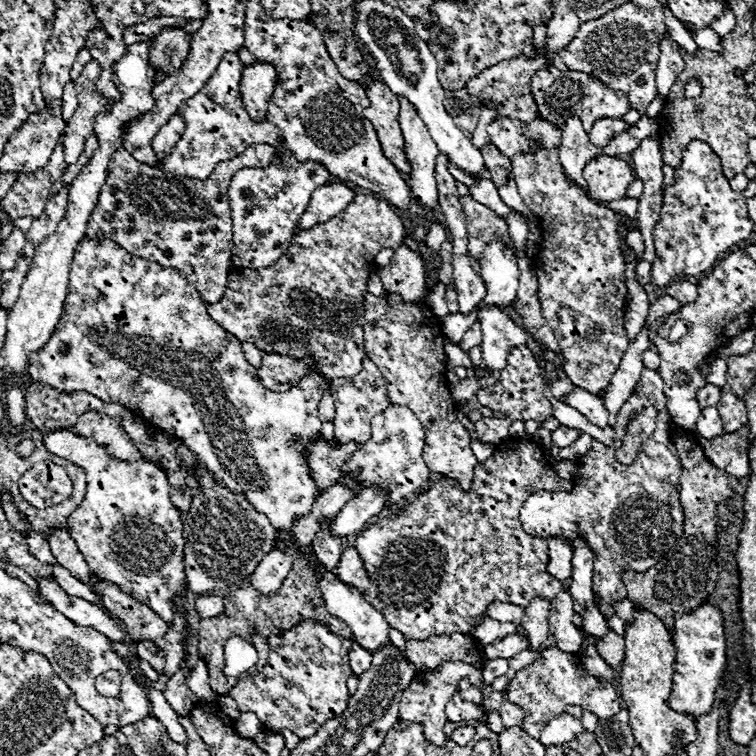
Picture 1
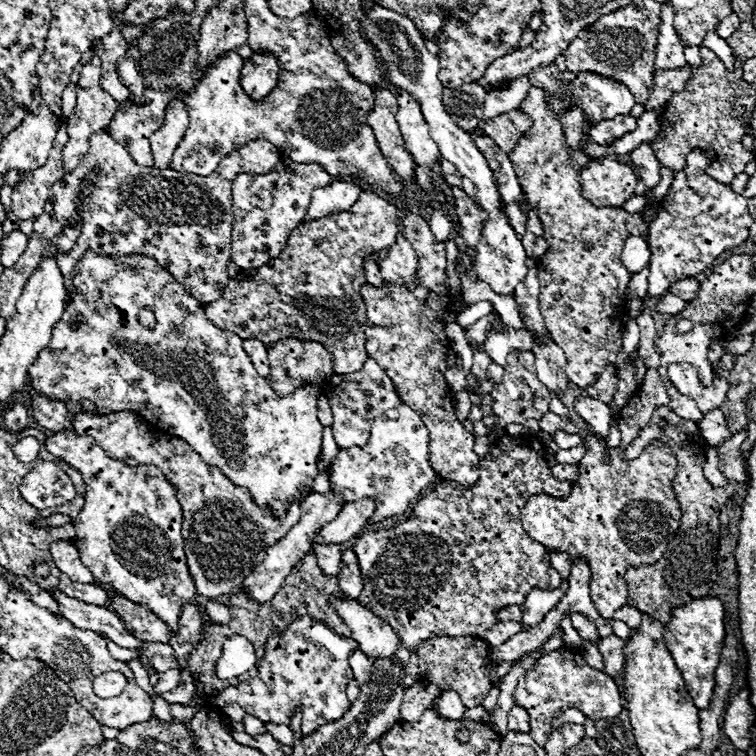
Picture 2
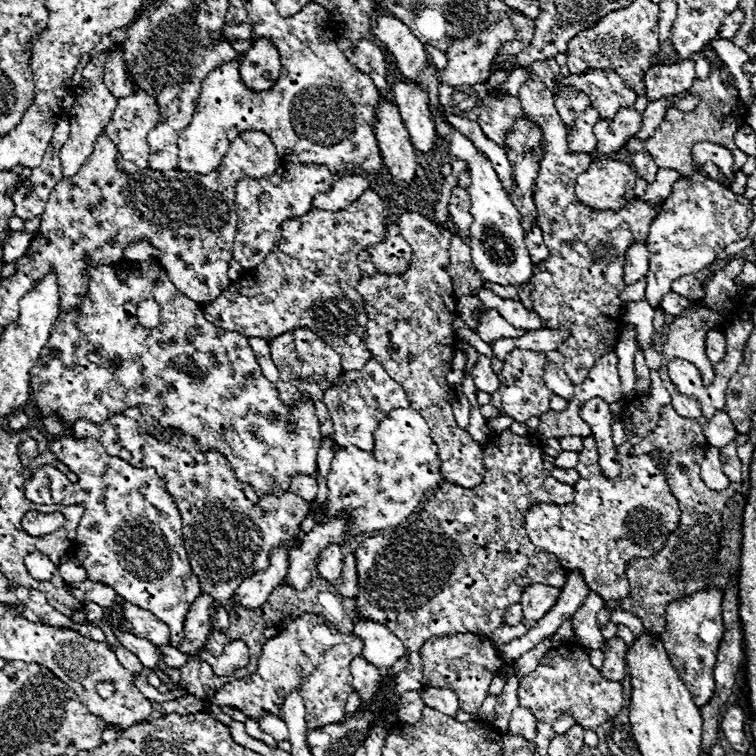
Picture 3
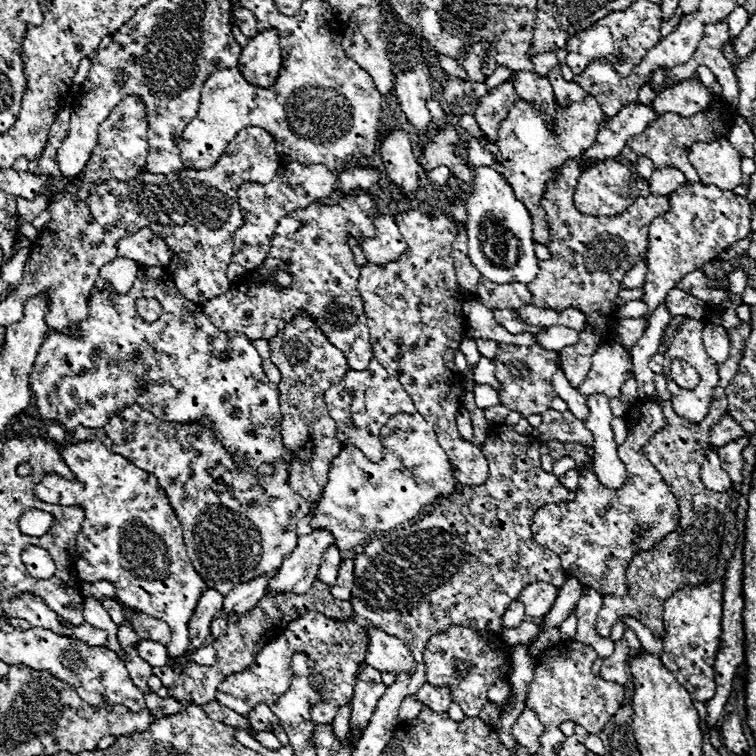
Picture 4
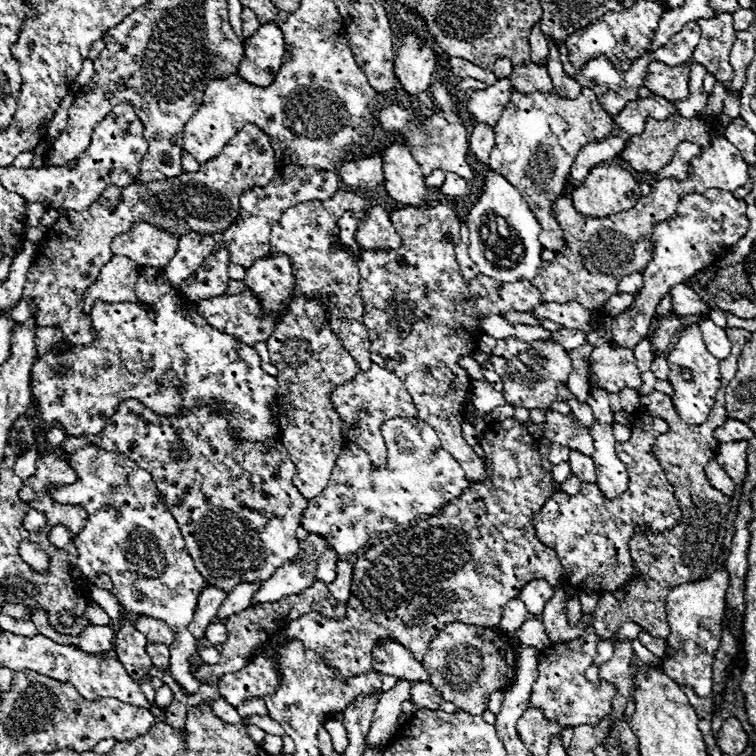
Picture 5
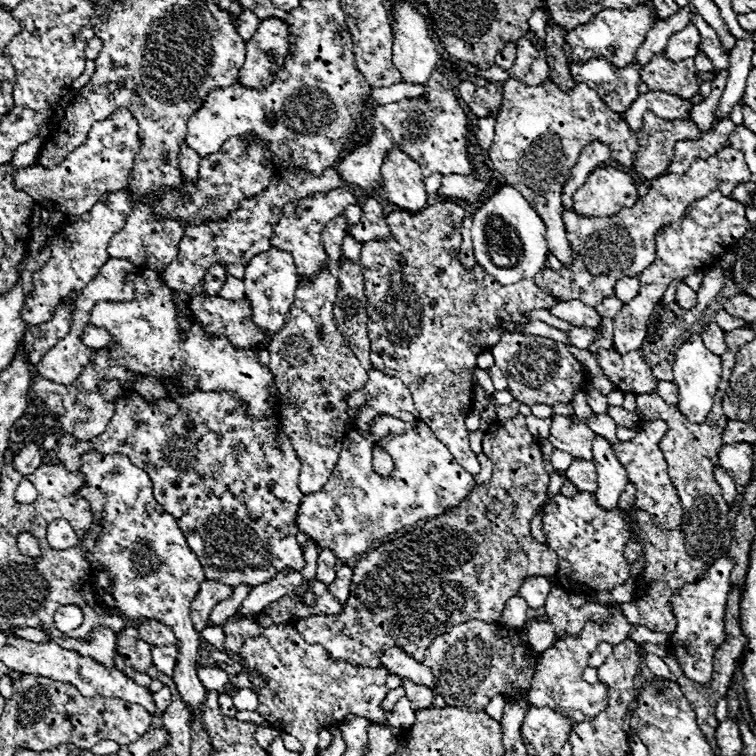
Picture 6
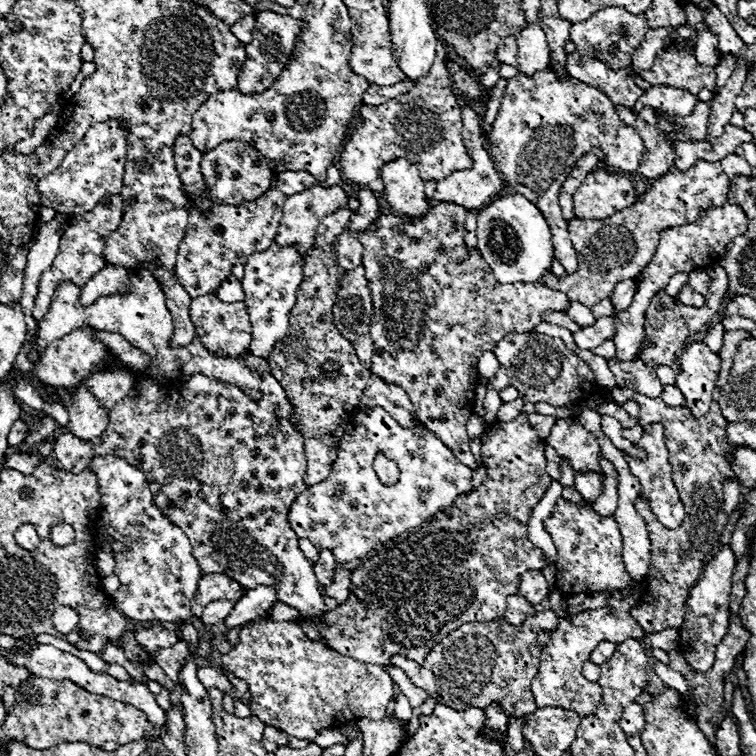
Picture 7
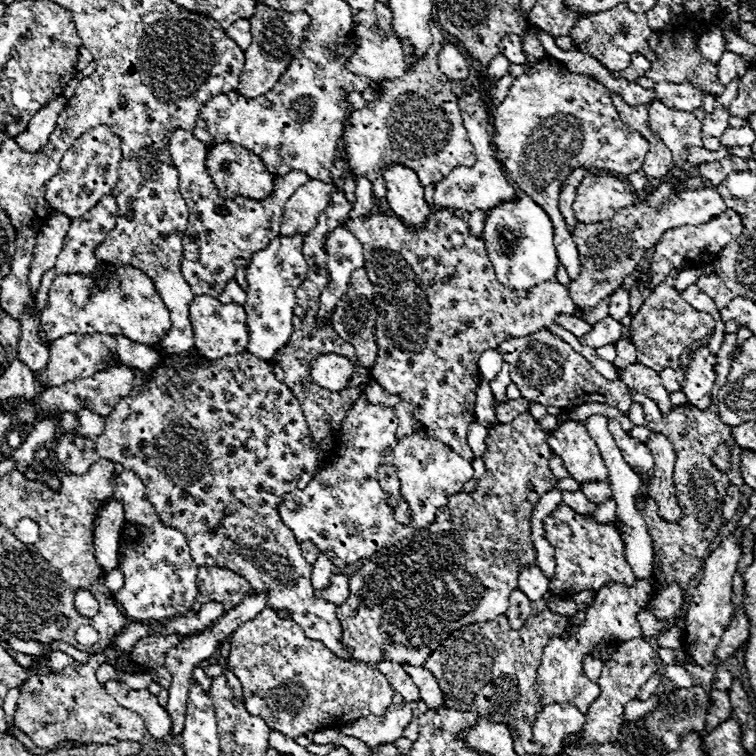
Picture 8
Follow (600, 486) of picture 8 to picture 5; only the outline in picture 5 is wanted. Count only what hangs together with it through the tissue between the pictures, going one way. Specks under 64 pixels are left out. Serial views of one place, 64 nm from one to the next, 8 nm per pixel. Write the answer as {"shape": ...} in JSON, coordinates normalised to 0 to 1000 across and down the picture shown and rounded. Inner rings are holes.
{"shape":[[[754,598],[754,622],[759,630],[765,630],[767,638],[788,638],[786,611],[780,603],[772,603],[767,598]]]}

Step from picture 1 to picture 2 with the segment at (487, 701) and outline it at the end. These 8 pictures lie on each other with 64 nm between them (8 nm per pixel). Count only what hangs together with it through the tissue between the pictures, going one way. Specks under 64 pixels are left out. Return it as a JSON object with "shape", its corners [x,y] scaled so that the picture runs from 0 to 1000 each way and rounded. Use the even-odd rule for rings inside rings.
{"shape":[[[556,897],[556,902],[550,907],[537,910],[534,923],[532,923],[532,934],[529,934],[532,952],[550,955],[558,950],[561,939],[577,939],[574,923],[582,915],[585,915],[585,910],[579,910],[577,905],[571,905],[569,899],[561,899],[561,897]]]}

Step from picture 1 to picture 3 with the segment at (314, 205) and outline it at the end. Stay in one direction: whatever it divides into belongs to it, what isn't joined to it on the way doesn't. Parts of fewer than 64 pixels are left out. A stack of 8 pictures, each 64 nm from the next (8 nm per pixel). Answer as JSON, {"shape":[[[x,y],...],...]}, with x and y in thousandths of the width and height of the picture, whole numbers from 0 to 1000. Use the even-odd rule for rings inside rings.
{"shape":[[[452,233],[434,254],[423,254],[413,265],[413,275],[421,278],[452,278],[460,270],[466,270],[479,254],[489,249],[489,241],[479,233]]]}

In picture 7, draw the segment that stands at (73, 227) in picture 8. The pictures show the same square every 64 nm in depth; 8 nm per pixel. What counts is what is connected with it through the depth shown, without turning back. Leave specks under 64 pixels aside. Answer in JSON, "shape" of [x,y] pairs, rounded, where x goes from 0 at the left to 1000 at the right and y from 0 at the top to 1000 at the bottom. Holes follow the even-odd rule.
{"shape":[[[138,259],[132,265],[132,270],[127,270],[127,275],[122,280],[114,280],[108,286],[95,286],[90,291],[90,302],[82,307],[79,312],[79,328],[77,336],[69,347],[66,354],[61,354],[53,365],[53,376],[50,376],[50,392],[45,399],[45,410],[42,410],[42,421],[50,426],[56,423],[69,402],[69,392],[77,381],[79,373],[93,370],[101,378],[111,378],[127,360],[132,360],[140,352],[138,344],[138,323],[140,315],[159,299],[159,291],[164,286],[164,267],[159,259]]]}

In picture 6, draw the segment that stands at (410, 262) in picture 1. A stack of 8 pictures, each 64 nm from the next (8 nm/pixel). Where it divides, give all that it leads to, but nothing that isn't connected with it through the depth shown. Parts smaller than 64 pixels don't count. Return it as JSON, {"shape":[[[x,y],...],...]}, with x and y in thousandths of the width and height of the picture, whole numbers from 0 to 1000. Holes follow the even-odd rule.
{"shape":[[[487,262],[476,275],[479,275],[479,288],[474,296],[466,299],[463,310],[471,312],[471,317],[476,317],[476,323],[516,315],[516,302],[511,296],[505,272],[495,262]]]}

